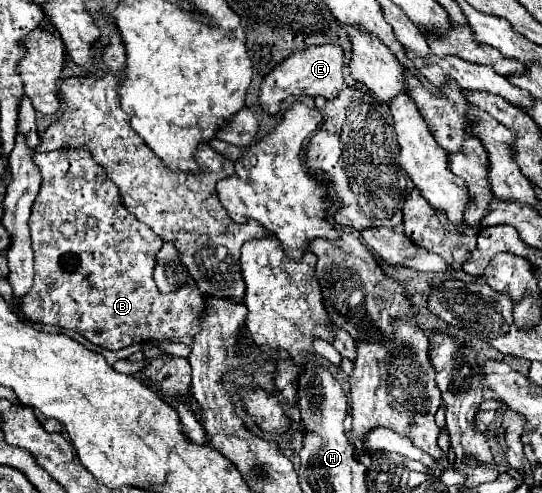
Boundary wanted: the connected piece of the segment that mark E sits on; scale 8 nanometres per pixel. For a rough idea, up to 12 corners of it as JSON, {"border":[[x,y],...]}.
{"border":[[338,45],[292,53],[264,77],[260,107],[278,115],[290,97],[336,97]]}

